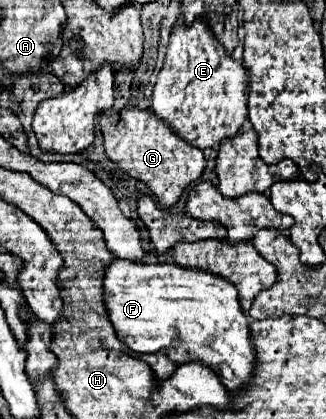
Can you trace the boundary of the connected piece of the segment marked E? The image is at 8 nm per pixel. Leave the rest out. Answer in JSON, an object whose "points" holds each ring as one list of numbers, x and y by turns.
{"points":[[195,19,191,25,177,23,171,31,163,69,157,75,157,83,151,97,151,109,157,117,161,117,165,123,171,125,171,129,181,135,187,143,209,149,217,147,225,137,233,137,239,133,247,119,247,93,249,93,249,73,247,67,237,61,235,57,229,57,223,49,223,45,217,41,215,35,211,35,211,27,207,25,207,19]]}

